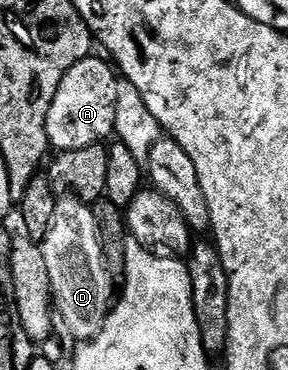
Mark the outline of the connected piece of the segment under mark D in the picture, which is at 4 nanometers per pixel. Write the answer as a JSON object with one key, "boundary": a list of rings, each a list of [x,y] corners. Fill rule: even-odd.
{"boundary":[[[76,198],[58,199],[51,226],[44,240],[40,241],[40,246],[43,258],[47,258],[47,275],[51,277],[54,309],[63,314],[68,329],[79,342],[94,340],[109,317],[115,300],[115,288],[113,292],[114,277],[107,271],[105,257],[101,255],[101,239],[97,236],[97,223],[92,207],[86,201]]]}

